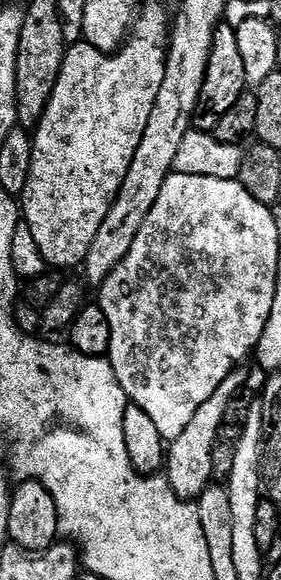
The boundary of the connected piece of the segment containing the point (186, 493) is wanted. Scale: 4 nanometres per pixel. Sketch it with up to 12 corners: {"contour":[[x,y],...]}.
{"contour":[[230,374],[167,446],[166,476],[183,501],[213,484],[214,443],[247,381]]}

